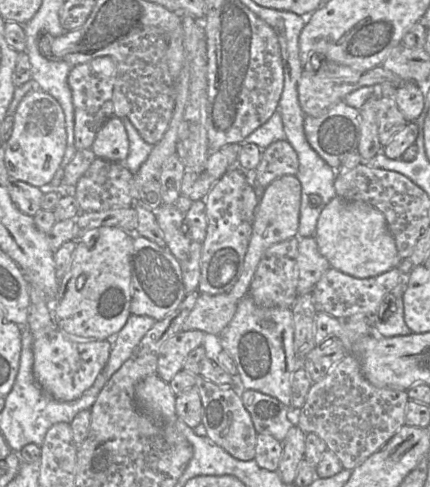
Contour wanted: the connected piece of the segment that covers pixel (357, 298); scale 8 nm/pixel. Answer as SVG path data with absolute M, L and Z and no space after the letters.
M330 267L312 290L313 303L317 312L337 319L347 319L356 314L375 318L383 298L392 291L403 290L405 277L398 267L365 279L354 278Z

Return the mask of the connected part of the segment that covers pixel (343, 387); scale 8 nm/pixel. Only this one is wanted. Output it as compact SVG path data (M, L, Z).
M346 354L320 381L311 384L304 405L293 416L305 433L315 433L346 470L352 471L380 450L405 425L407 391L378 388L362 374L359 360Z

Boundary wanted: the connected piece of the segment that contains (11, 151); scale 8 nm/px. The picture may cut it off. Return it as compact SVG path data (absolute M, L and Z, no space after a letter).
M38 88L27 93L15 113L12 135L6 142L4 162L11 178L35 187L48 184L57 171L67 144L65 115L58 101Z

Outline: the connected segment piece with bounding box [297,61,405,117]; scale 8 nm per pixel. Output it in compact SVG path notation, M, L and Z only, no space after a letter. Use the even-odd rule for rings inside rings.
M325 61L317 72L302 71L297 87L298 99L306 116L318 117L337 102L343 100L347 94L364 86L381 85L384 82L396 85L405 83L398 75L385 69L382 65L365 71L357 71L347 65ZM324 70L332 72L327 73Z

